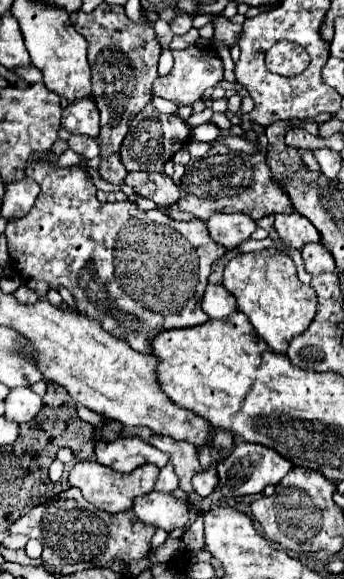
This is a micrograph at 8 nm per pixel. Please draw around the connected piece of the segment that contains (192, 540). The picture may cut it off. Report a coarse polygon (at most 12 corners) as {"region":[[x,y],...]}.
{"region":[[202,513],[186,529],[182,543],[187,550],[205,548]]}

